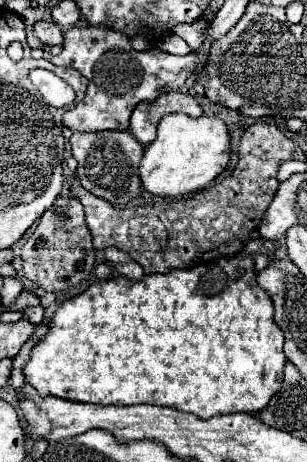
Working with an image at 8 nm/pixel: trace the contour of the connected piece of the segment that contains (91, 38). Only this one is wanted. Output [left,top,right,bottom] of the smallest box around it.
[53,26,199,132]

